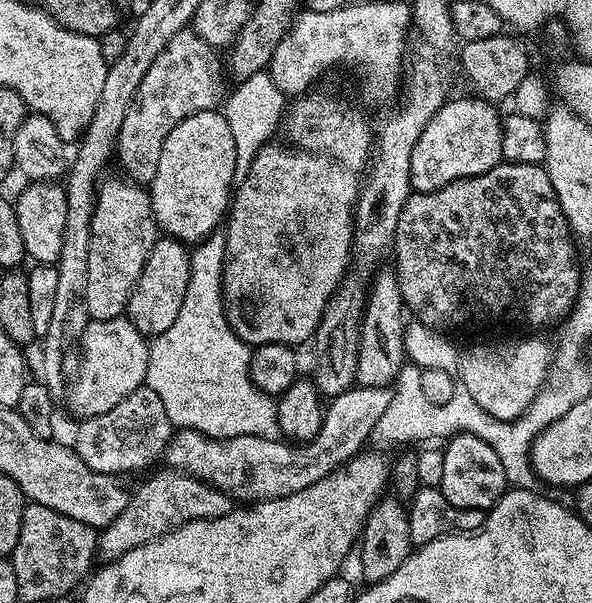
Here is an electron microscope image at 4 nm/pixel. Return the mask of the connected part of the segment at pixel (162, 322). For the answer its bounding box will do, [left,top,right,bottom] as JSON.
[126,235,190,338]

